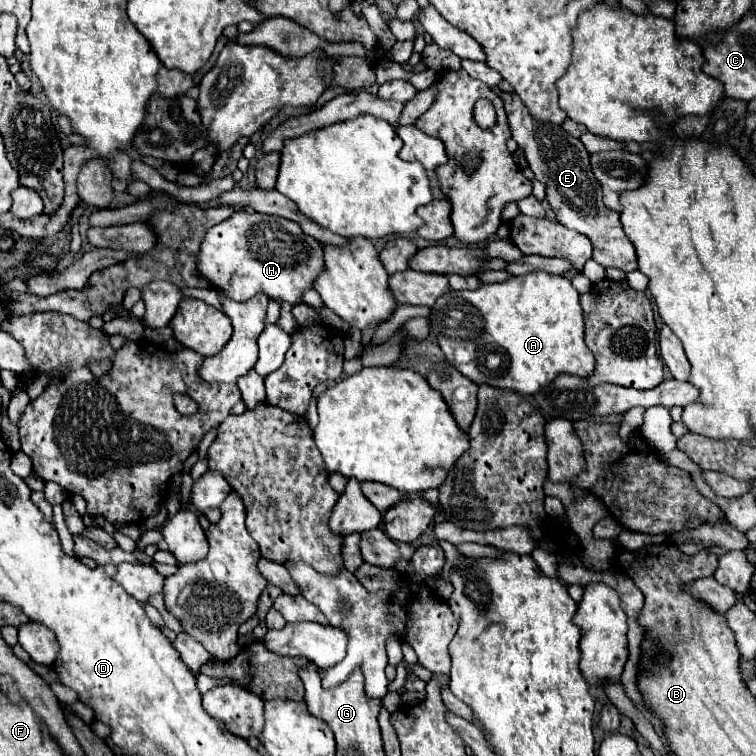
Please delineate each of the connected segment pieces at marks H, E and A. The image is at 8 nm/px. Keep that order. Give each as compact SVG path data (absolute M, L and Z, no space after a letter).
M236 211L230 219L218 223L218 227L212 227L202 241L202 271L206 271L206 275L210 275L214 283L218 283L216 289L226 291L226 295L230 295L232 299L252 299L254 295L264 293L270 299L280 299L296 305L302 303L304 291L314 287L314 281L322 273L322 269L324 245L314 237L306 235L298 223L284 217Z
M502 93L502 99L504 109L508 113L512 139L524 149L526 161L534 171L534 177L546 183L546 199L552 205L558 221L568 229L584 233L592 241L594 261L600 263L602 267L616 267L624 273L636 271L638 269L636 249L622 229L620 215L604 205L602 187L592 173L590 153L586 151L582 141L572 135L566 135L566 131L560 125L538 123L532 115L528 115L526 105L518 99L518 95Z
M542 271L528 273L504 283L482 285L474 291L462 289L442 295L432 307L430 327L436 333L448 361L476 385L490 385L532 397L562 373L586 377L596 369L596 359L584 343L584 317L578 297L580 293L566 277L546 275Z

